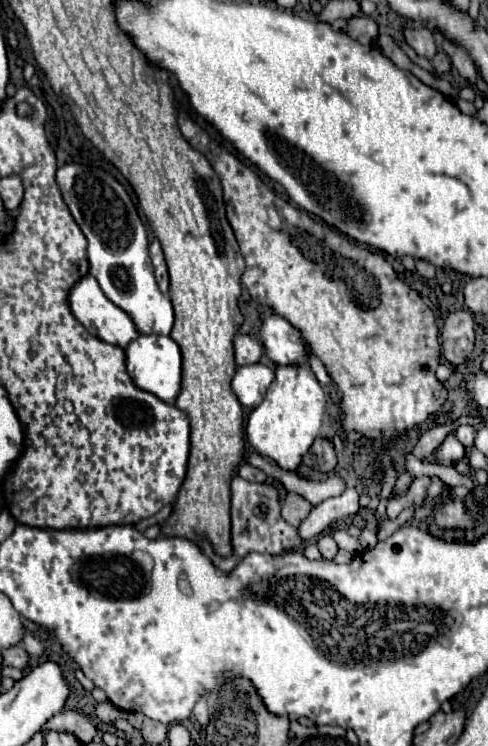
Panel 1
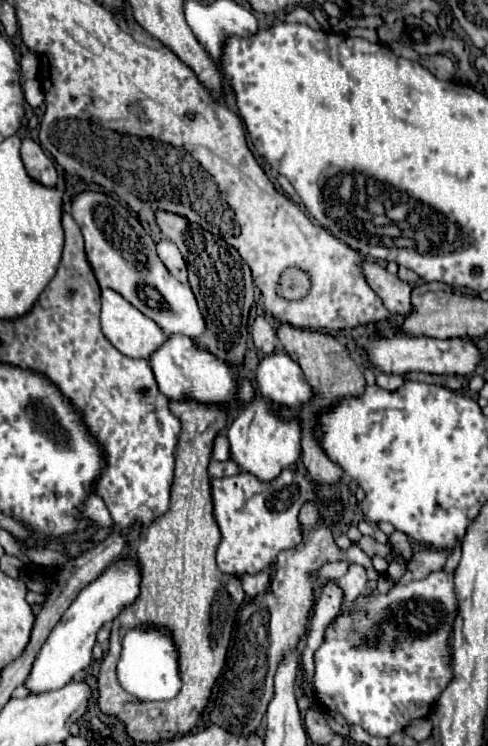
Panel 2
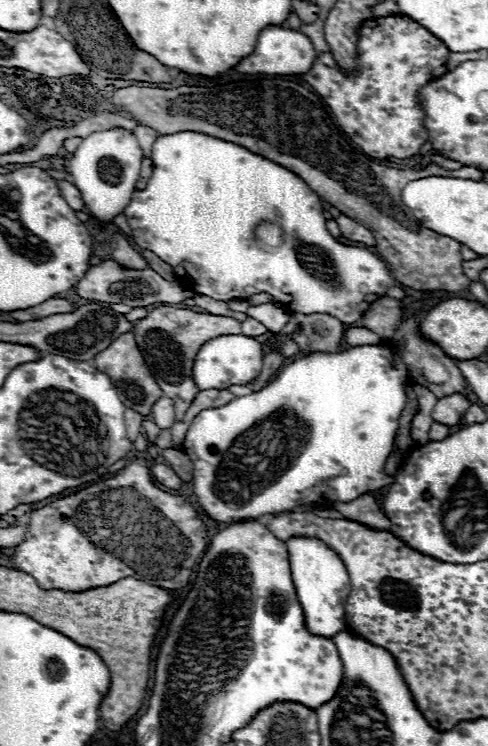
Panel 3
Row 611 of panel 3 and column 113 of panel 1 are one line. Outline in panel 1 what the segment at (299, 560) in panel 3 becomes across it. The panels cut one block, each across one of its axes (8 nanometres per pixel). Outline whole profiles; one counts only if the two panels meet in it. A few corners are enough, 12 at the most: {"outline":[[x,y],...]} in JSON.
{"outline":[[94,276],[68,296],[76,320],[96,338],[126,348],[140,334]]}

